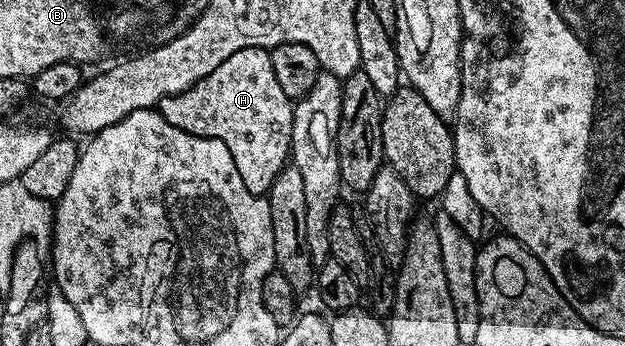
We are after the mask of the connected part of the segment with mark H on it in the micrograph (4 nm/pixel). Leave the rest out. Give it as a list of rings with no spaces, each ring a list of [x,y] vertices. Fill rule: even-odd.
[[[244,48],[215,66],[207,78],[179,94],[163,98],[156,111],[171,126],[179,126],[179,130],[219,141],[229,151],[247,190],[265,196],[271,182],[291,160],[293,106],[294,101],[283,94],[275,70],[271,70],[269,52],[263,48]]]

